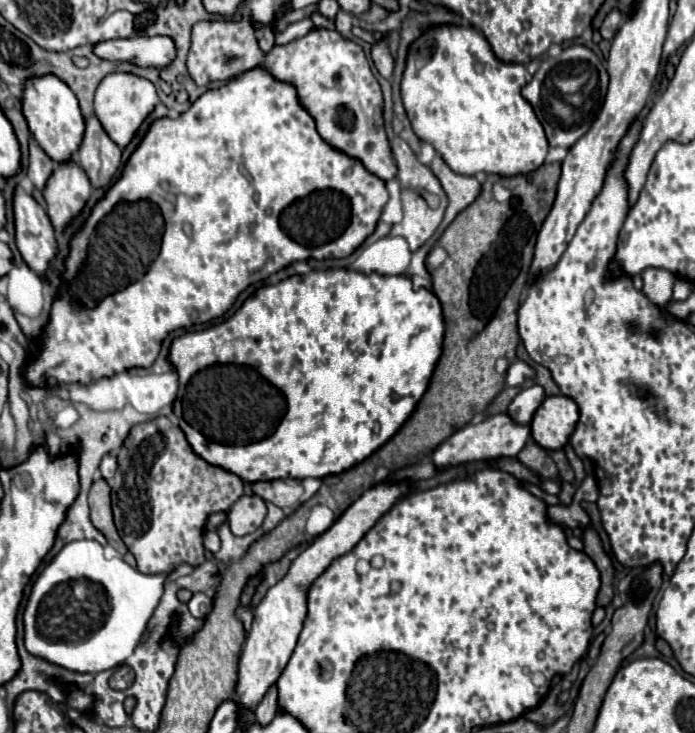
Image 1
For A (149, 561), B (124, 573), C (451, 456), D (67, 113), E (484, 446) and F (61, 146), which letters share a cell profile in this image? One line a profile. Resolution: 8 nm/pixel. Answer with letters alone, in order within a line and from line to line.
A
B
C E
D F

